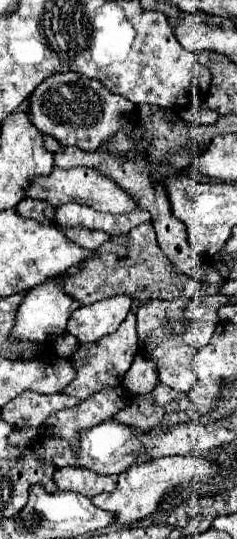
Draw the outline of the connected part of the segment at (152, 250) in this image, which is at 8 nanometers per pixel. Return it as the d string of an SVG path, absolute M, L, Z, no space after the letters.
M142 223L134 227L124 245L106 241L100 249L102 249L100 257L84 261L74 273L64 275L64 279L60 279L64 293L70 295L80 305L90 305L118 293L130 295L132 299L138 301L150 301L150 299L172 301L178 297L194 299L200 289L200 281L184 273L178 273L174 263L164 255L164 251L160 251L152 223Z

